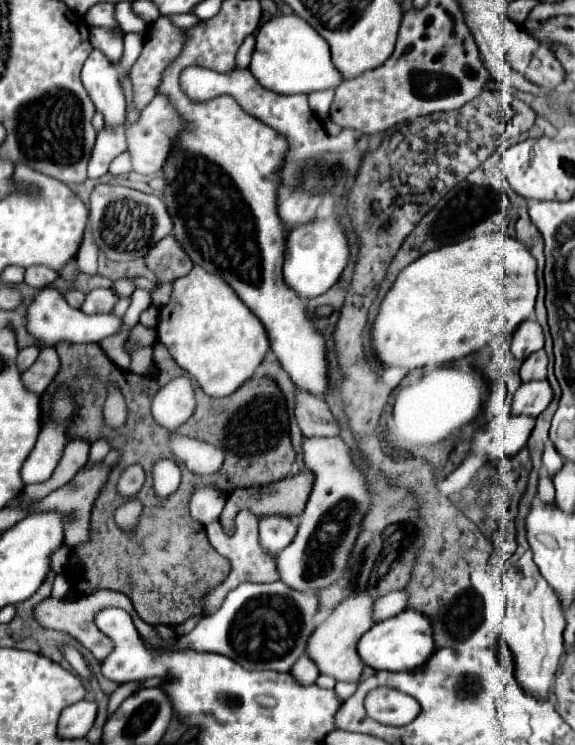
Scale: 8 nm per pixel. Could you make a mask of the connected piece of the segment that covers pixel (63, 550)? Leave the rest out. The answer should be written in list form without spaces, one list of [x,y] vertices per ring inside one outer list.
[[[65,545],[57,547],[57,550],[51,556],[51,570],[57,574],[63,571],[65,563],[70,553],[70,549]]]

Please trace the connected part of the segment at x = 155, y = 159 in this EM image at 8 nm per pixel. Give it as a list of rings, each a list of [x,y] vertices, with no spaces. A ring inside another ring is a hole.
[[[155,95],[153,101],[143,109],[139,121],[133,123],[133,125],[125,125],[127,151],[131,155],[133,171],[141,173],[141,175],[153,175],[153,173],[157,173],[163,167],[163,163],[165,163],[165,159],[169,155],[169,143],[173,141],[173,137],[177,135],[177,131],[181,131],[181,119],[173,111],[173,107],[167,101],[167,97]]]

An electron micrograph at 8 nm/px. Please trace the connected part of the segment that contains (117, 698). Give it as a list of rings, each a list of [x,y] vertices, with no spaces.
[[[139,683],[121,684],[110,696],[107,706],[107,715],[111,716],[120,706],[120,704],[132,693],[135,693],[135,687]]]

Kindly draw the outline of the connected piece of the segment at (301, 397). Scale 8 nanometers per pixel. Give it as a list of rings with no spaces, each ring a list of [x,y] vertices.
[[[295,387],[295,419],[303,435],[321,435],[321,437],[335,437],[339,433],[339,427],[327,407],[327,403],[307,393],[299,387]]]

